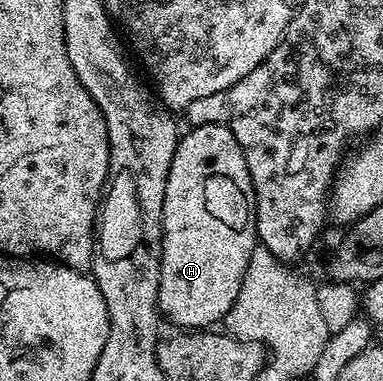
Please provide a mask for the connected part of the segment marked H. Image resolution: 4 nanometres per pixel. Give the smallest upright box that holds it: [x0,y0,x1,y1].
[158,124,257,331]

